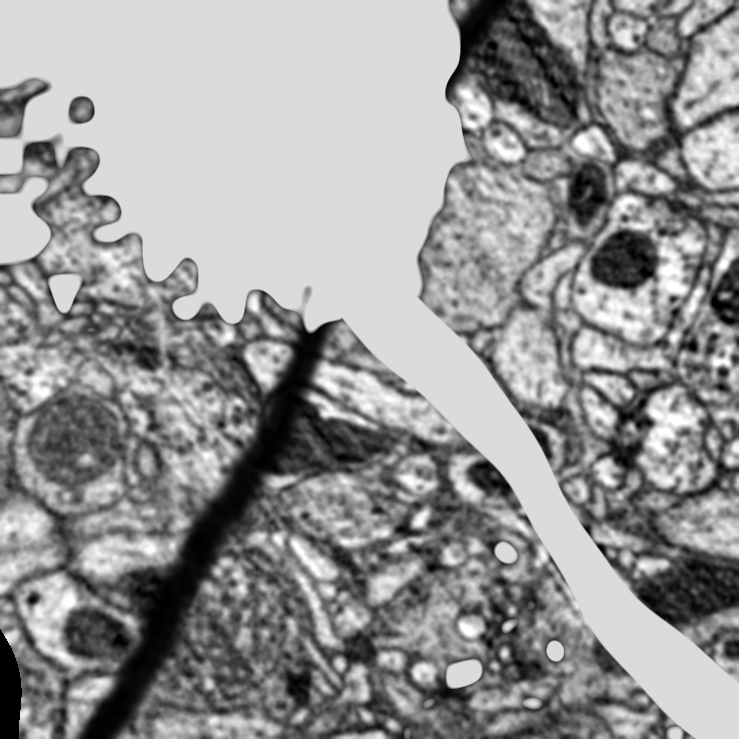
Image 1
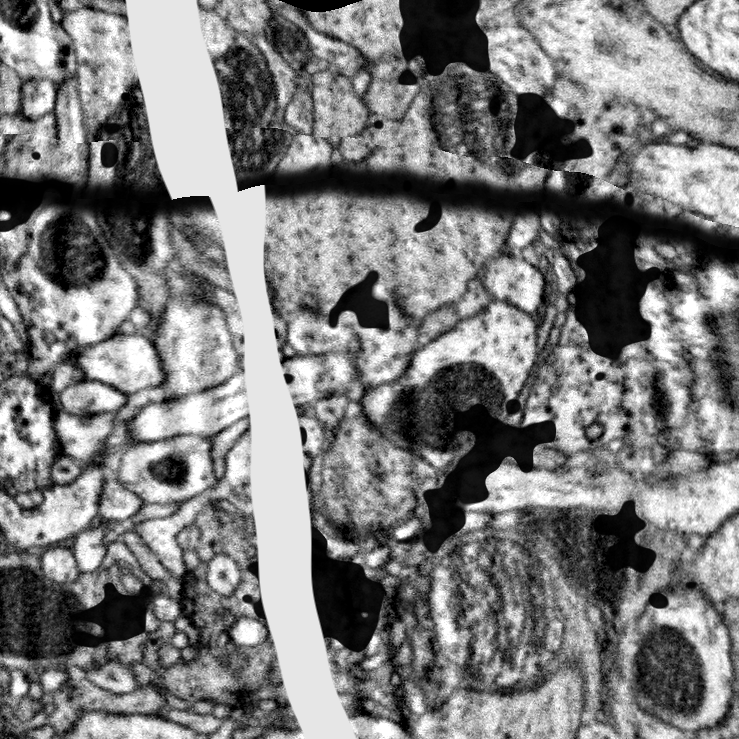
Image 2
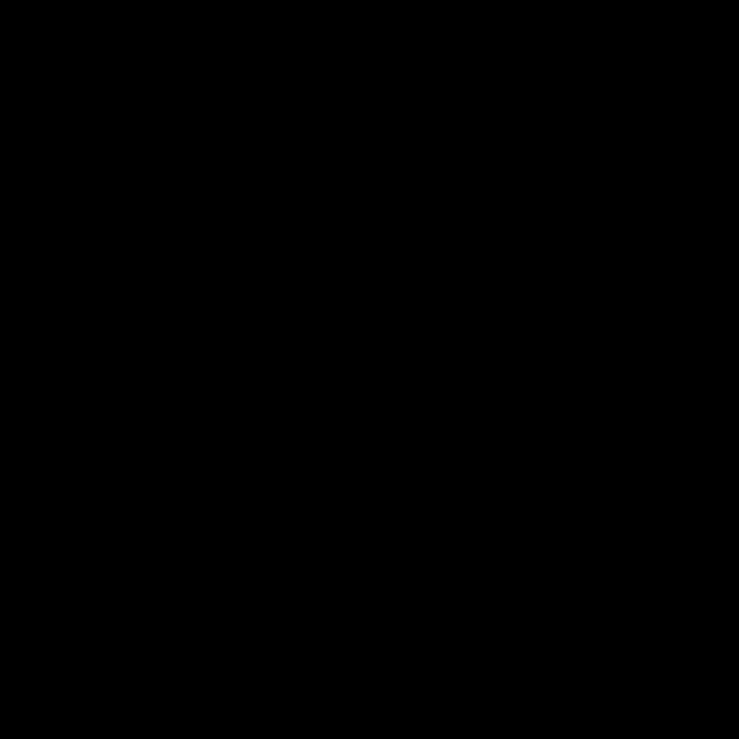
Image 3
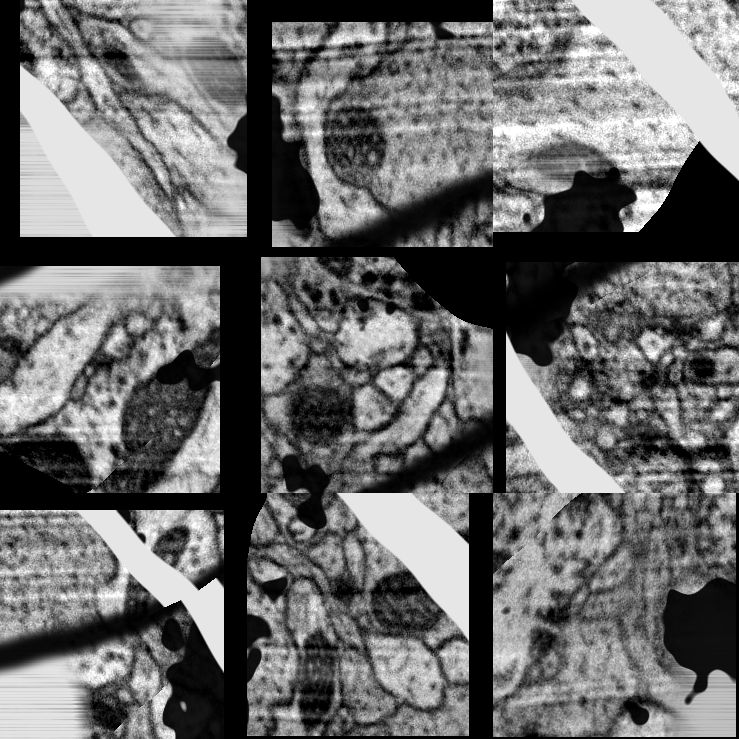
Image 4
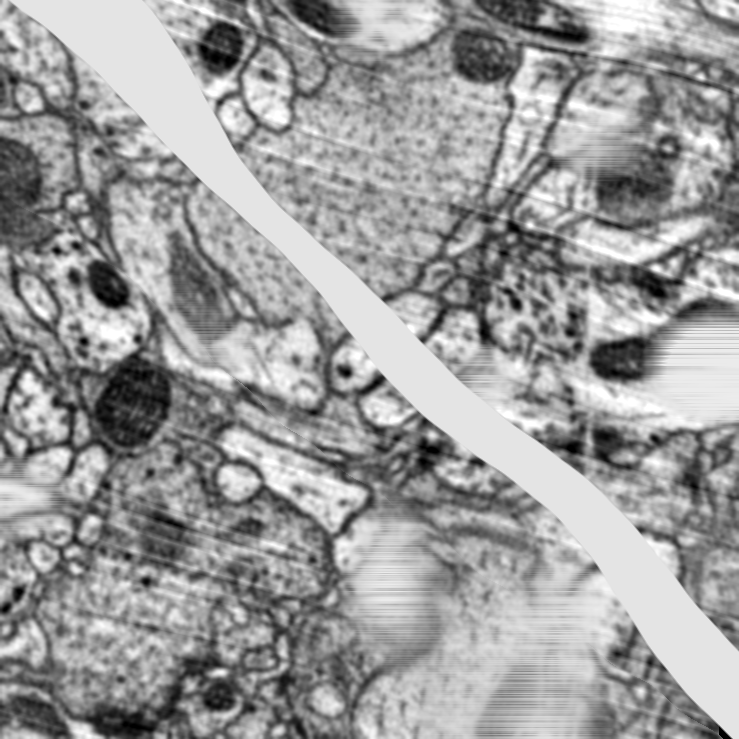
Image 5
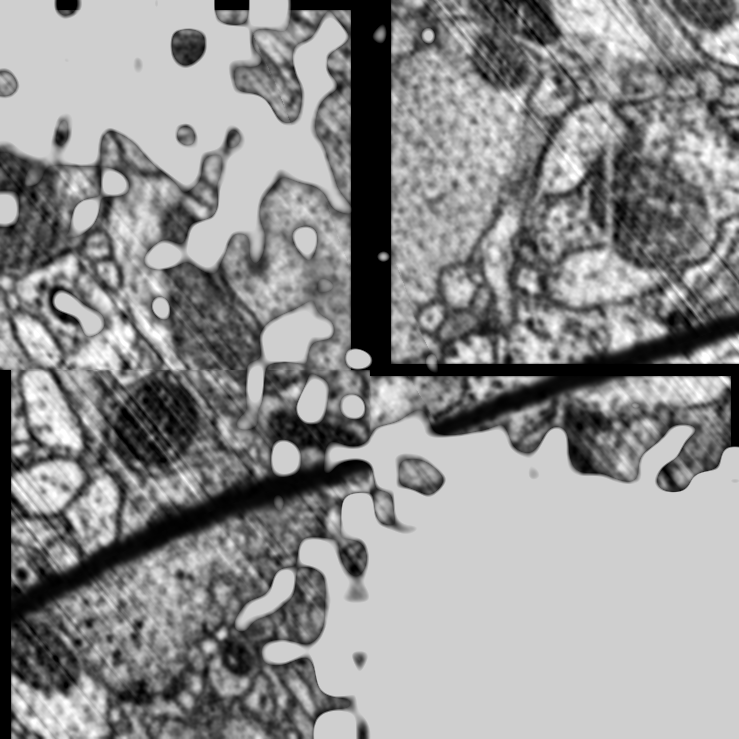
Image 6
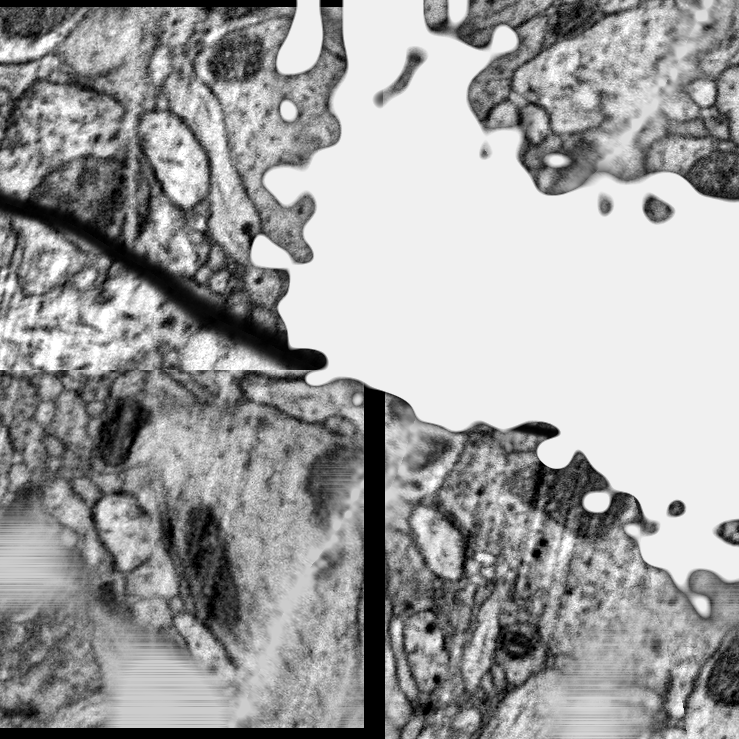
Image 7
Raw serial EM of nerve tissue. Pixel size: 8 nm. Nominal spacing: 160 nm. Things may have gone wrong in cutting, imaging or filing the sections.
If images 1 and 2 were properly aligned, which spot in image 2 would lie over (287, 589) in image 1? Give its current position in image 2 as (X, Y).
(444, 581)

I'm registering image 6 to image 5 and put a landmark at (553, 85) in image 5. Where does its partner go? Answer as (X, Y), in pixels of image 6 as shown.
(564, 107)

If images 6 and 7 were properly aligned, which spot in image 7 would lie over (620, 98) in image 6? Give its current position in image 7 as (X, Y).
(121, 99)

